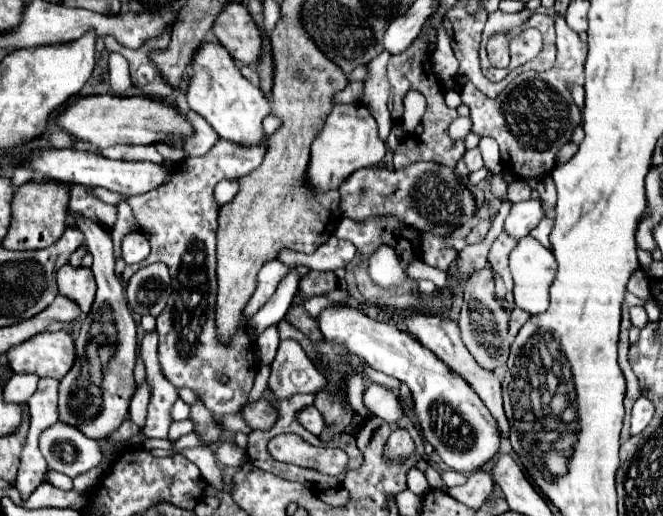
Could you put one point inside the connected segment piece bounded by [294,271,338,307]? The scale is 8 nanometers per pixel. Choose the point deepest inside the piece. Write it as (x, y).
(316, 283)

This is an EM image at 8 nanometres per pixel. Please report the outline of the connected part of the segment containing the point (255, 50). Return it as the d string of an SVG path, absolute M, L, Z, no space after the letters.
M230 3L214 23L214 33L222 47L240 63L254 65L262 53L262 33L250 13L240 3Z

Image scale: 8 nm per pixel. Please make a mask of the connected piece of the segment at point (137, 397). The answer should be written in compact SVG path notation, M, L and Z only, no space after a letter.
M144 381L142 385L138 385L138 389L136 389L136 393L134 393L134 399L132 399L132 405L130 405L130 419L132 419L140 429L144 427L144 421L146 421L148 401L150 401L150 385Z

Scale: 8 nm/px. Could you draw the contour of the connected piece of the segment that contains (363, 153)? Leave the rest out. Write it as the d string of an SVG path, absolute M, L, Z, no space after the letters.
M336 103L318 137L312 143L310 163L306 169L306 185L314 193L324 193L330 189L340 189L342 181L350 177L350 173L362 167L378 165L386 155L386 145L378 137L378 125L372 113L364 103Z

